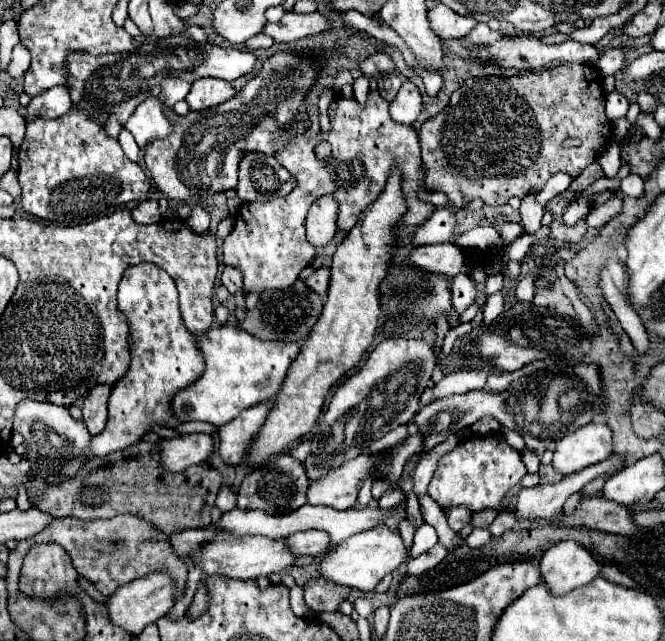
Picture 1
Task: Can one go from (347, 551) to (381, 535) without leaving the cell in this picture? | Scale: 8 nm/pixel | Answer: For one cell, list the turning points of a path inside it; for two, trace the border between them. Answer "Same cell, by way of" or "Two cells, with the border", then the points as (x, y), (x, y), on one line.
Same cell, by way of (366, 540)

